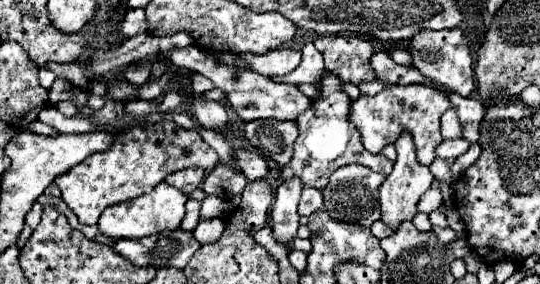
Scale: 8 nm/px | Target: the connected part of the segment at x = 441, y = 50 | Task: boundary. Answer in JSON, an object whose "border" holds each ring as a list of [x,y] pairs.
{"border":[[[462,29],[418,31],[408,43],[408,51],[412,55],[412,67],[418,69],[422,75],[426,75],[426,79],[430,79],[434,87],[444,87],[462,97],[472,95],[472,91],[476,89],[474,59],[472,59],[472,53],[470,53],[470,47]]]}

